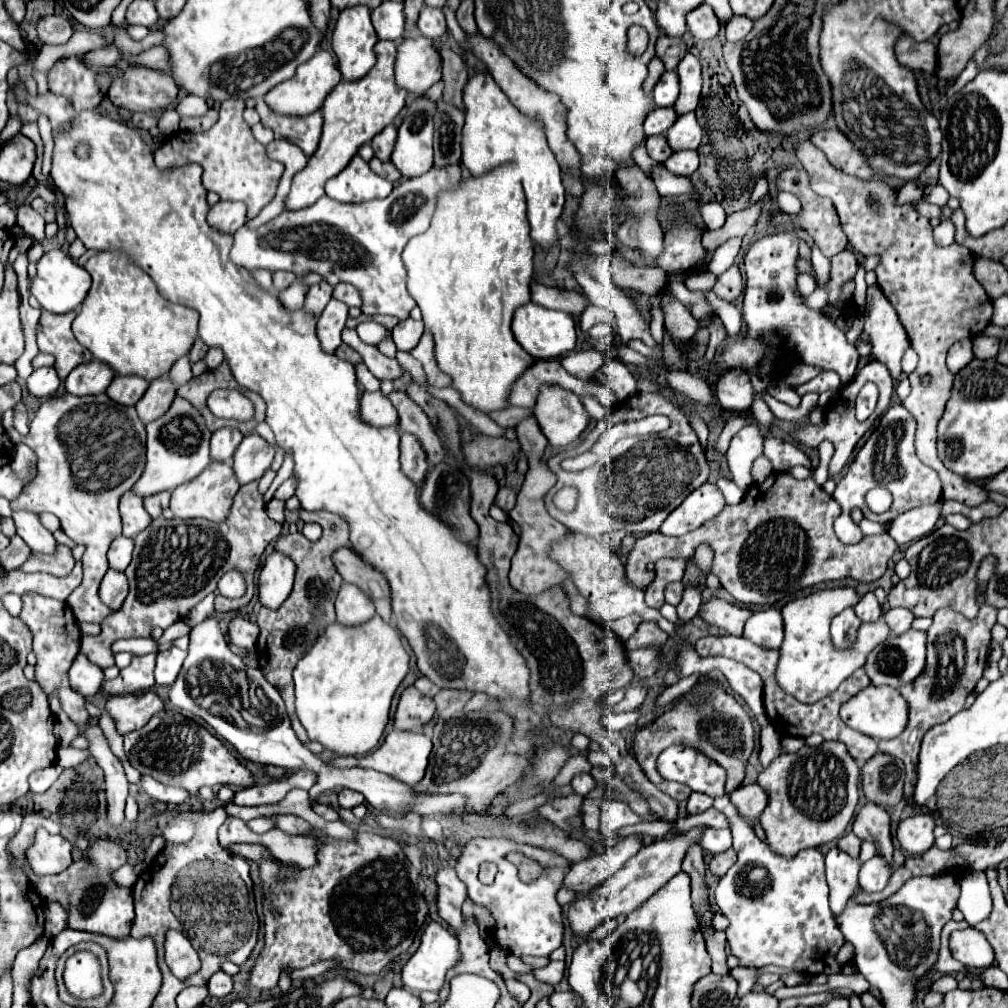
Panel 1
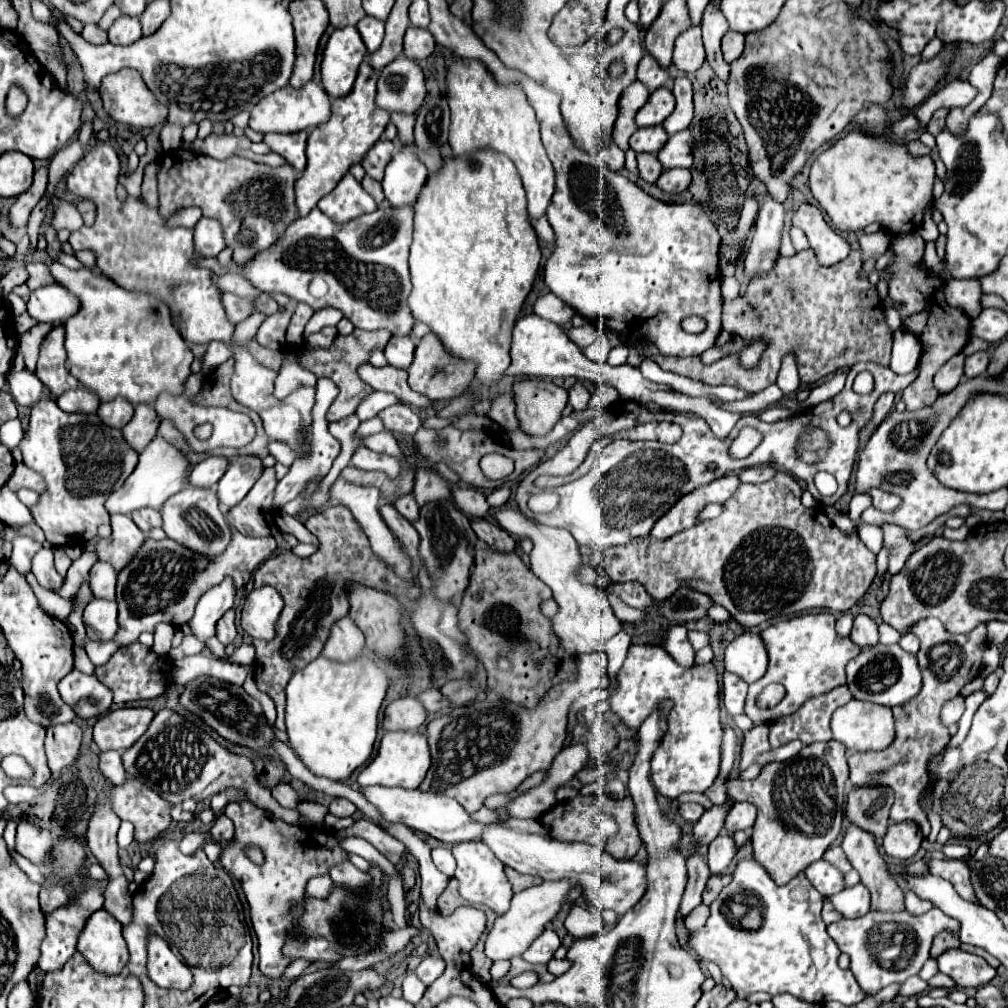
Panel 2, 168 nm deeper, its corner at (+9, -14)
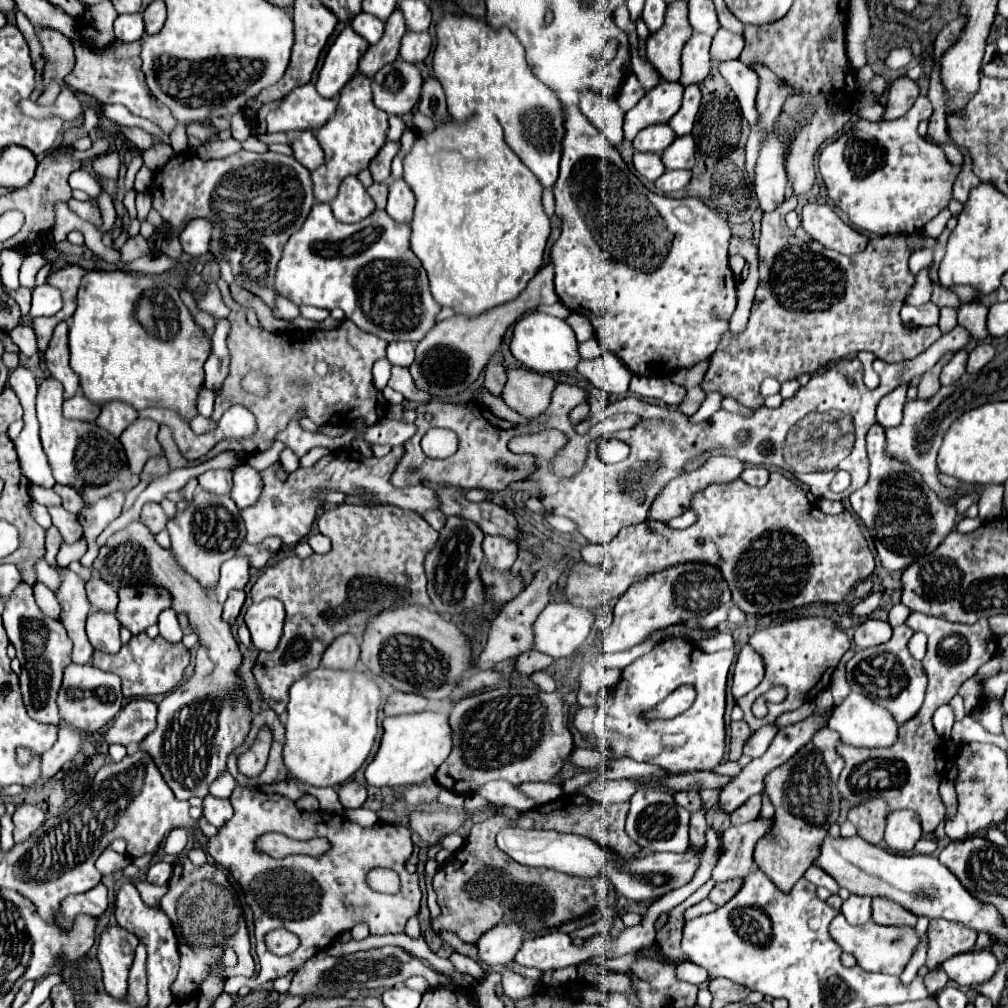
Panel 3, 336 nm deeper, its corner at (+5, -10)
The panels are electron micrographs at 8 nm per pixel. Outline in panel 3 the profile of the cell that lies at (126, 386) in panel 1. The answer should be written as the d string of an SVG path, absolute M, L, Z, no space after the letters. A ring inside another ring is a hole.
M110 401L102 405L102 413L96 419L96 425L110 431L114 437L120 437L120 433L138 417L138 411L122 401Z

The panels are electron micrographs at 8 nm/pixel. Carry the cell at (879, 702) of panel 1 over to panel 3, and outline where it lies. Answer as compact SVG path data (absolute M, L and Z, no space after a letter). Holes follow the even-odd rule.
M850 693L842 701L842 705L832 711L828 727L838 731L846 745L854 745L854 747L890 747L898 731L898 723L894 723L890 711L886 711L884 707L872 703L870 699L858 693Z

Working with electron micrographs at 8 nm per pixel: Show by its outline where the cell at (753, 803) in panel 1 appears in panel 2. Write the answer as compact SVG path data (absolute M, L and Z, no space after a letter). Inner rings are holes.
M734 803L734 807L730 809L728 817L726 817L726 829L730 833L736 831L748 831L752 829L756 821L756 807L752 803Z

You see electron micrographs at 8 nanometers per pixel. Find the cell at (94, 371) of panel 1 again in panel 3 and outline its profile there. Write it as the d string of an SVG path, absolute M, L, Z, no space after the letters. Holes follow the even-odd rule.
M76 393L74 397L64 401L64 415L70 419L82 419L82 421L94 421L100 415L100 405L86 399L84 393Z

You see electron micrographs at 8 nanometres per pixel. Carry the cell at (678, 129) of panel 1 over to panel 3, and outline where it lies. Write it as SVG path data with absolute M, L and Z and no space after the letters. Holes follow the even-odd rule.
M692 135L676 137L670 147L662 153L666 169L692 169L694 167L694 139Z

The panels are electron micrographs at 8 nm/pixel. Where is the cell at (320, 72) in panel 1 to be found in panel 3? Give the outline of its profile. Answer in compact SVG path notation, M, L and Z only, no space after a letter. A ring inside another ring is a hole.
M312 83L290 91L280 105L268 113L268 131L304 131L322 127L336 111L336 101L322 97Z

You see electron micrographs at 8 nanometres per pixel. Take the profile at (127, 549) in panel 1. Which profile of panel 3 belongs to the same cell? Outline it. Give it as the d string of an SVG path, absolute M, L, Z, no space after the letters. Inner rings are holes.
M98 575L90 577L90 581L86 583L86 593L88 593L88 601L92 603L94 609L114 611L116 605L118 605L118 593L116 593L116 589L110 587L110 583L106 583Z

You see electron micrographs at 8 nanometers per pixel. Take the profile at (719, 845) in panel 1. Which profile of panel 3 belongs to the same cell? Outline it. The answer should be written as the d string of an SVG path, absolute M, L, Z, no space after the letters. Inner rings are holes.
M754 819L744 825L734 825L722 831L722 853L712 871L714 881L728 881L734 877L746 877L752 871L752 851L756 841L772 827L772 819Z

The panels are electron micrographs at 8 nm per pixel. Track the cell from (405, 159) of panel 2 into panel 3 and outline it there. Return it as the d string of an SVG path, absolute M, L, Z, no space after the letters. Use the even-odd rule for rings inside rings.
M404 177L394 179L388 193L388 205L386 205L386 213L398 221L398 223L410 223L412 221L412 211L414 211L414 193L410 191L408 183L404 181Z

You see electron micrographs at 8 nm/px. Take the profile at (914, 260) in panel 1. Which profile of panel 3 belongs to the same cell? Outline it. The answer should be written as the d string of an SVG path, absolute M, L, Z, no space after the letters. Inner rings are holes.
M954 351L952 353L946 353L930 371L926 371L926 375L922 375L920 383L918 383L918 399L930 399L938 389L940 389L940 383L938 383L938 375L942 371L942 367L954 357Z

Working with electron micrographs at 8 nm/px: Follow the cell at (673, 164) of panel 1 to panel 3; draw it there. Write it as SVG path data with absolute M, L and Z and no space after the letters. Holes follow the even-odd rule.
M686 169L666 171L660 179L656 179L656 187L658 187L660 191L666 191L666 193L678 191L678 189L682 189L682 187L688 185L690 177L692 177L692 171L686 171Z

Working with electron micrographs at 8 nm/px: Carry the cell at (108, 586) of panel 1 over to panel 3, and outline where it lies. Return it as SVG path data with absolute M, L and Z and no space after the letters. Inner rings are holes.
M94 611L86 621L86 633L94 649L104 653L120 651L120 623L114 611Z

